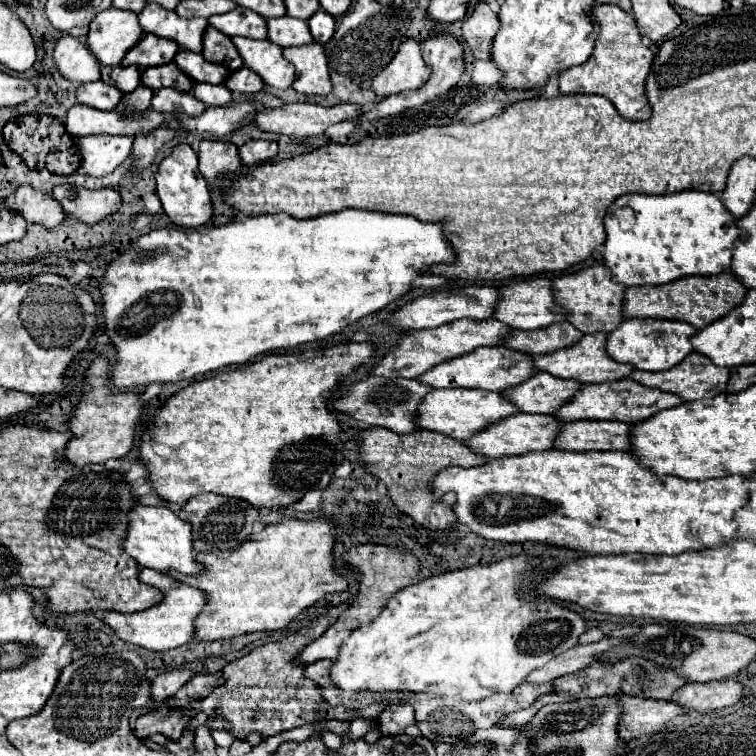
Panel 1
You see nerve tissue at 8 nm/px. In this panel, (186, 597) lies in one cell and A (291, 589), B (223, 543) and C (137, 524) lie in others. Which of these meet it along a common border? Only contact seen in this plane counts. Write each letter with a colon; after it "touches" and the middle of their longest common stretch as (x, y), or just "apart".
A: touches (195, 588)
B: apart
C: touches (151, 568)

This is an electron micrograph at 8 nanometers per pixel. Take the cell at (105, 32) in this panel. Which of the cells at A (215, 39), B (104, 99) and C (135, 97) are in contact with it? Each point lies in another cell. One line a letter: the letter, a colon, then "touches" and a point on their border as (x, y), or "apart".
A: apart
B: apart
C: apart

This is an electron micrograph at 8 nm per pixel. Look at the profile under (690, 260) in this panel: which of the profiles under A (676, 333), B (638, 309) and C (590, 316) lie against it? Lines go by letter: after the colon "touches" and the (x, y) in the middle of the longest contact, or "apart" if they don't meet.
A: apart
B: touches (678, 278)
C: touches (611, 276)

